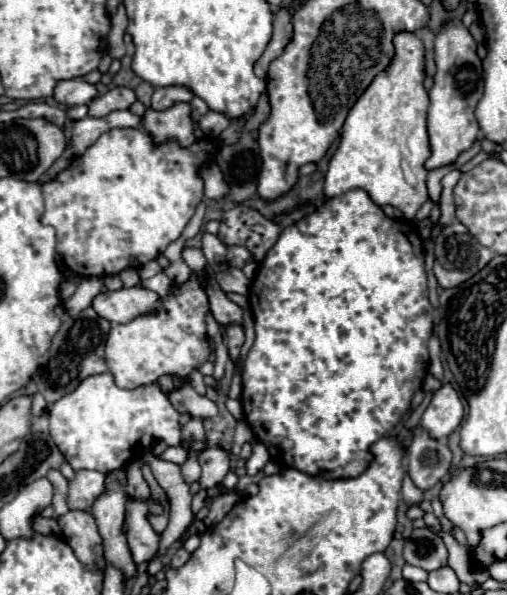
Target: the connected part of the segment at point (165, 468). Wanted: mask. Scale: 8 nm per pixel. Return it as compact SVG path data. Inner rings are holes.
M148 452L140 464L148 464L154 478L158 480L158 484L166 490L168 494L168 500L170 500L170 522L168 522L168 528L162 532L160 536L160 550L158 550L158 558L150 562L148 566L148 572L154 576L162 564L160 564L160 558L162 554L170 548L170 544L174 540L178 540L186 528L190 526L192 522L192 494L188 492L188 484L184 482L182 474L180 474L180 466L178 464L172 464L172 462L166 462L166 460L160 460L156 454Z

